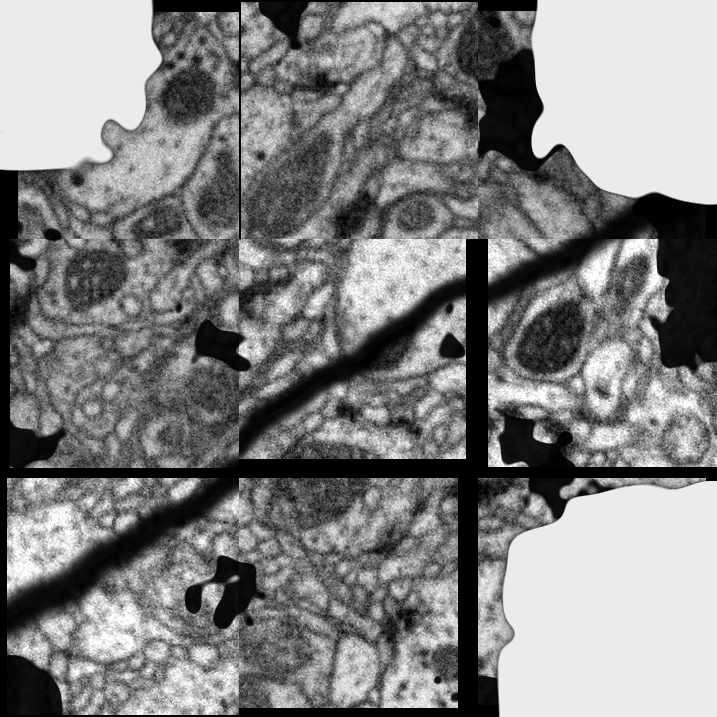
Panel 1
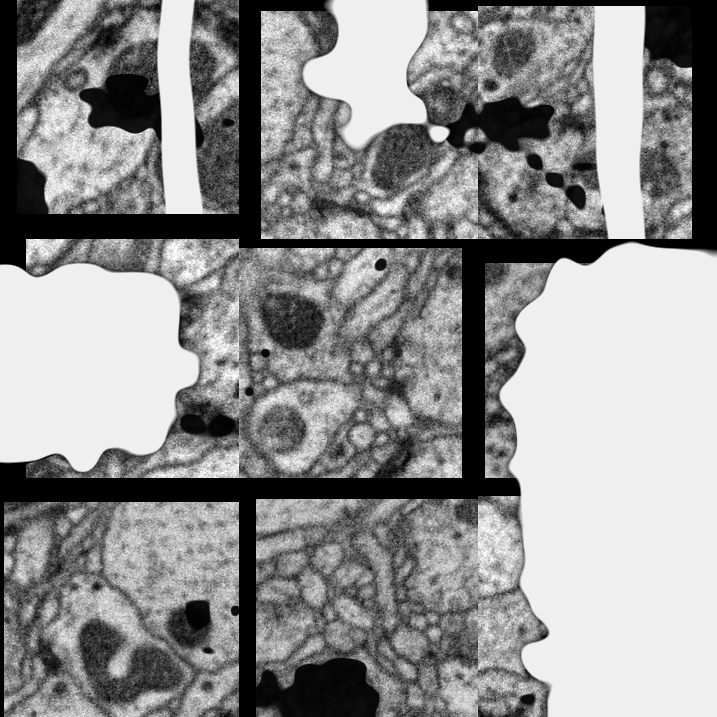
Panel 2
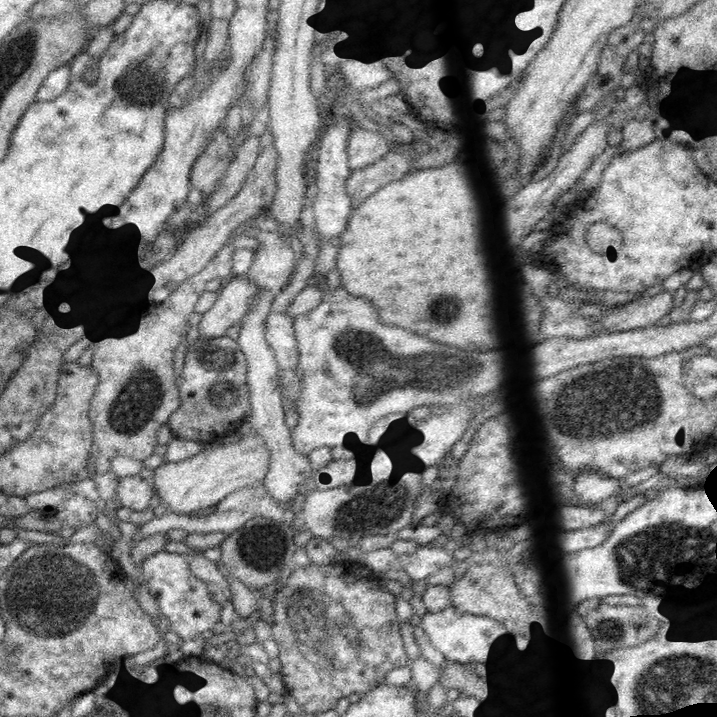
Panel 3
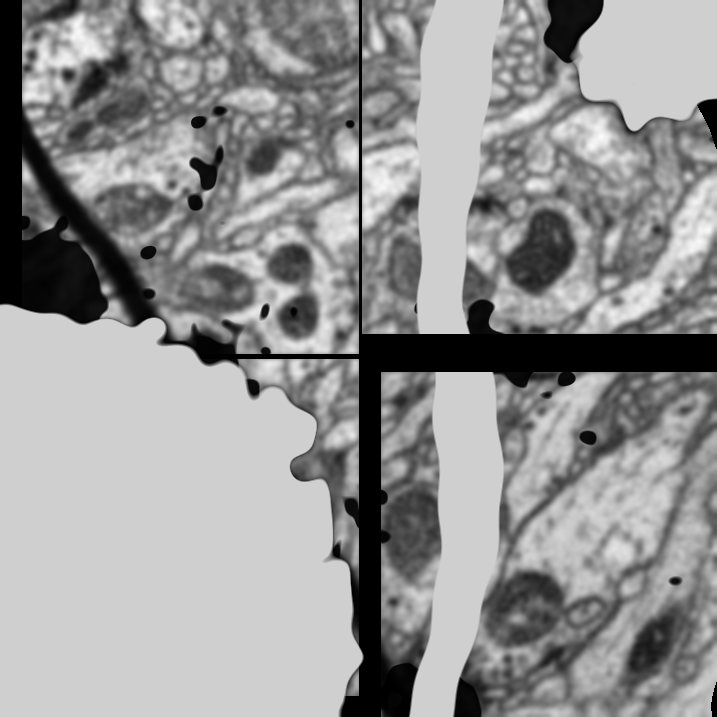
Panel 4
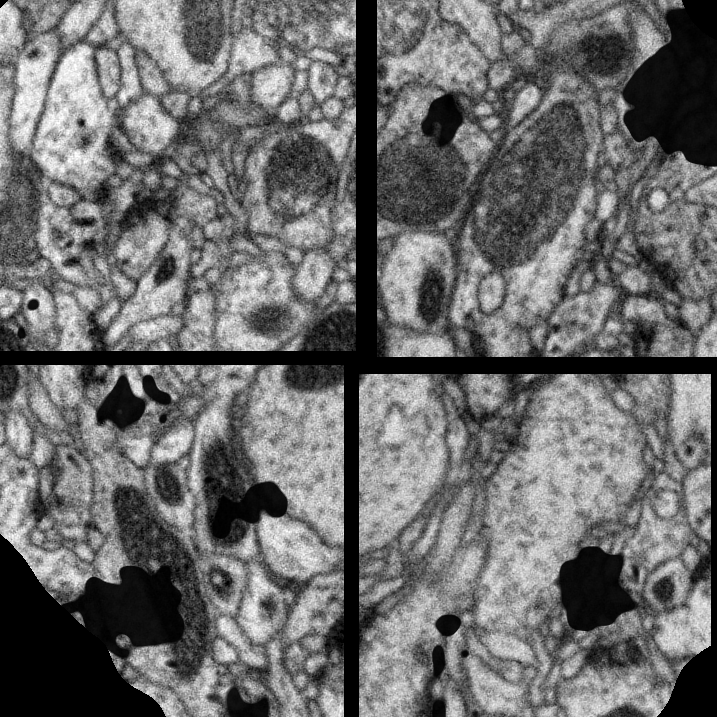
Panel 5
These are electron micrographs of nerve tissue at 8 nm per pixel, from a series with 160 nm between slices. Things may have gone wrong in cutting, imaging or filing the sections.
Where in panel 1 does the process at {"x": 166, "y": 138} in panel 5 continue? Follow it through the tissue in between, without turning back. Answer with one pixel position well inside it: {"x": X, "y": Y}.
{"x": 356, "y": 669}

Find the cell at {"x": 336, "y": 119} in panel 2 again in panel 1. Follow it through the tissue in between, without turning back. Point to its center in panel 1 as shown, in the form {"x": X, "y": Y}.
{"x": 594, "y": 272}

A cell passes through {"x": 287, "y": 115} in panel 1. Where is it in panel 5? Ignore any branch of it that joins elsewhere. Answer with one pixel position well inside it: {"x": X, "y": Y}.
{"x": 664, "y": 346}

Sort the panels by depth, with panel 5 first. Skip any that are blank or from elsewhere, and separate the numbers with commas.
5, 1, 2, 4, 3

